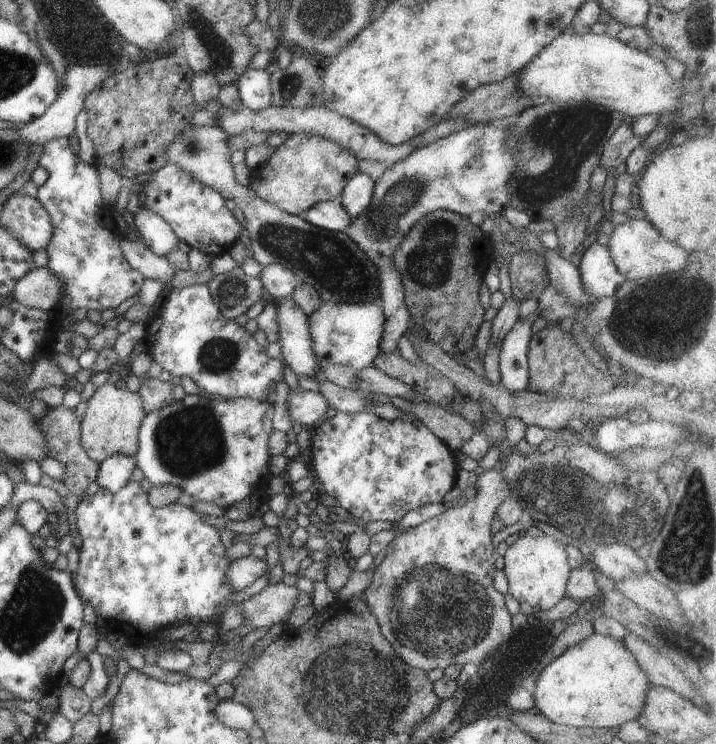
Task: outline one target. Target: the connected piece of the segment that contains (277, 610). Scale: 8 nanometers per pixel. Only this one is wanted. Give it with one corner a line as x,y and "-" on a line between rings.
277,583
264,587
259,593
240,604
240,614
245,623
252,623
254,628
268,628
273,624
281,627
292,614
300,596
296,586

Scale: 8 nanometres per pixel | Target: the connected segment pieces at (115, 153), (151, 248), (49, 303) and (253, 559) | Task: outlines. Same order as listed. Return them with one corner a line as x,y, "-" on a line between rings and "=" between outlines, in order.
180,53
135,65
106,78
86,96
87,135
94,144
97,165
104,164
125,179
156,172
166,166
166,148
178,132
192,128
195,98
190,82
193,70
=
140,208
133,218
136,226
135,234
148,253
165,257
169,252
178,249
179,238
162,216
158,216
146,208
=
44,267
32,268
24,278
18,280
12,290
16,302
21,302
28,308
52,311
60,300
62,288
60,278
=
253,554
235,559
228,566
228,584
234,592
240,592
263,576
267,572
267,567
267,558
259,558

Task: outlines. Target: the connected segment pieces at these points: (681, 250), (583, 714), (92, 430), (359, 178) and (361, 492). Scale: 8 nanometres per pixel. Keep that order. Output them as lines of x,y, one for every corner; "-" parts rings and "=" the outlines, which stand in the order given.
631,215
624,223
616,225
606,248
610,250
610,256
618,272
630,280
664,277
670,273
677,273
688,264
689,252
686,252
684,246
666,240
666,237
646,219
634,219
=
592,633
545,666
536,678
535,707
548,720
570,728
616,728
636,720
646,704
650,680
623,640
=
109,382
102,383
86,402
86,412
81,422
80,444
94,462
101,463
109,456
124,455
135,458
138,434
147,412
138,392
117,388
=
358,173
348,180
338,200
351,218
358,218
362,212
368,210
372,202
374,184
376,181
365,173
=
364,411
332,413
311,429
311,436
307,439
311,444
309,470
314,479
322,483
324,492
335,498
349,515
367,523
388,520
396,525
414,508
442,503
445,494
455,486
458,469
456,453
424,422
408,412
392,421

